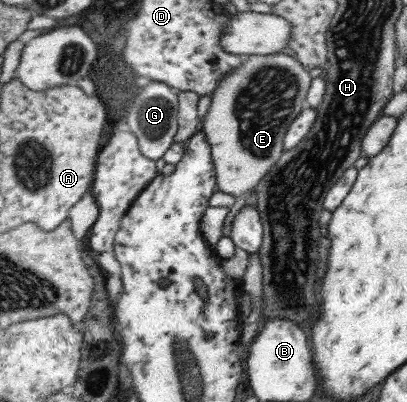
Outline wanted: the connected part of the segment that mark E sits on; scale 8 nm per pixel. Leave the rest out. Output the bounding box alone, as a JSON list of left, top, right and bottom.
[201,53,313,198]

